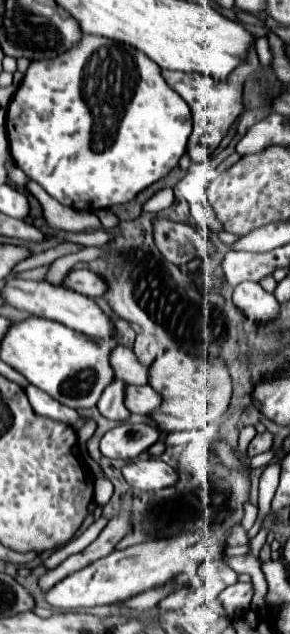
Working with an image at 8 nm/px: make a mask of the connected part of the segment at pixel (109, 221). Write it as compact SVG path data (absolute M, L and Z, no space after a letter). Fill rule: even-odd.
M101 209L93 212L100 219L103 228L110 229L118 226L118 217L116 217L109 209Z

